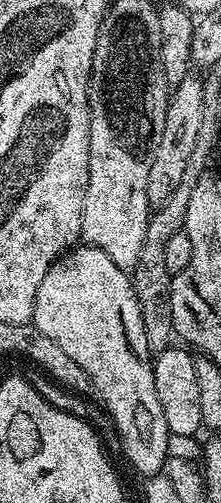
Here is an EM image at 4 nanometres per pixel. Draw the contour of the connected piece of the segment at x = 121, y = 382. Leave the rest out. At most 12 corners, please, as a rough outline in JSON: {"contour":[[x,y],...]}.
{"contour":[[76,245],[34,327],[85,369],[128,461],[160,474],[169,432],[130,274]]}

